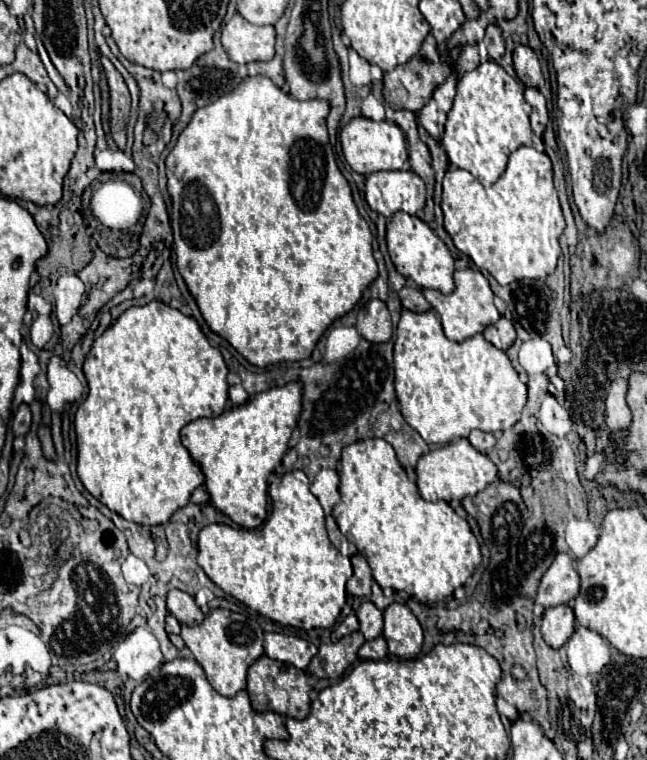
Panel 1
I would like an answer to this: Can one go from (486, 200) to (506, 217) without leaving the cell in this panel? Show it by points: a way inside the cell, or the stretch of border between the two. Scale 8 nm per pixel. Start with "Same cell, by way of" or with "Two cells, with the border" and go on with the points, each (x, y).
Same cell, by way of (496, 214)

